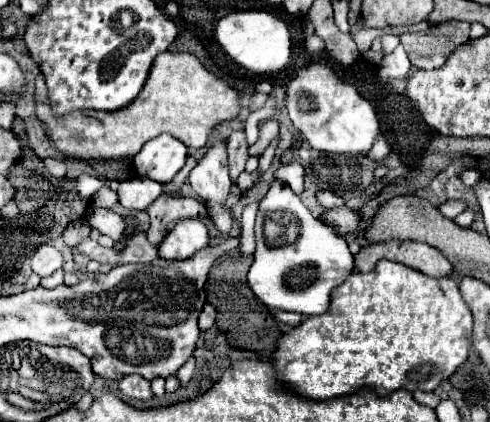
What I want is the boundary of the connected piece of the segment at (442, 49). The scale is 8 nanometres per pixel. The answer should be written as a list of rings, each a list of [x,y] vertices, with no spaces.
[[[448,21],[430,27],[422,33],[402,35],[400,41],[408,53],[412,67],[416,69],[438,69],[448,55],[468,41],[470,23]]]

